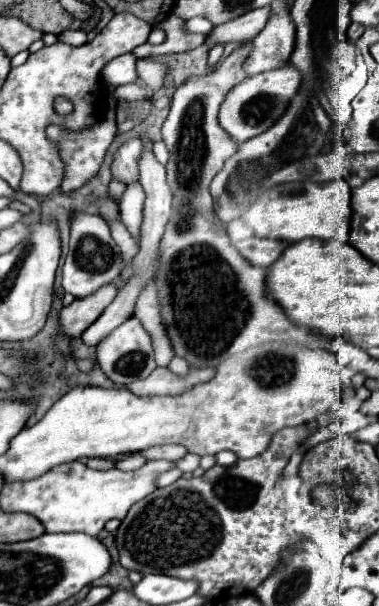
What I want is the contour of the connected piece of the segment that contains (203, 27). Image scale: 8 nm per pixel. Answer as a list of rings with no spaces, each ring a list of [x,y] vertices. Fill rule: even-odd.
[[[194,17],[186,21],[185,28],[187,28],[189,32],[193,30],[193,33],[207,34],[207,32],[213,28],[213,24],[204,17]]]

